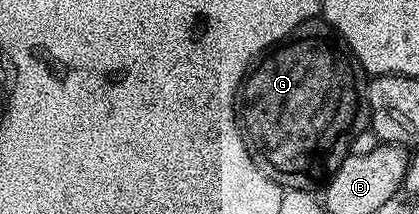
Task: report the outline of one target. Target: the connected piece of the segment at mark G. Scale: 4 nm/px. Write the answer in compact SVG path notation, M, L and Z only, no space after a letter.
M322 18L307 21L290 36L259 53L237 93L237 119L253 162L257 162L260 170L284 189L314 190L326 185L350 153L357 134L369 128L368 83L368 73L359 65L359 59Z

